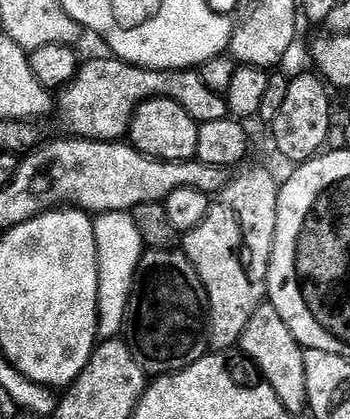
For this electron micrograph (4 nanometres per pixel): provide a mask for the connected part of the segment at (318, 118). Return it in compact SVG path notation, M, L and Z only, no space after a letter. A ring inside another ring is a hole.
M315 71L300 72L289 79L282 110L278 110L278 114L270 122L272 140L286 159L296 160L295 162L311 160L325 147L323 144L332 132L332 100L328 95L328 85Z

